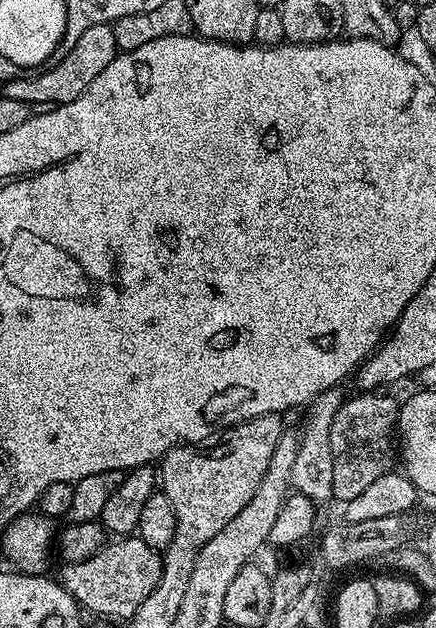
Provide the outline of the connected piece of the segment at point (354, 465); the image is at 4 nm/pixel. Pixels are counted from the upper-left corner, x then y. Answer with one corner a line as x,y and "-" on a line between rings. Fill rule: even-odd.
364,391
342,403
332,421
331,496
340,503
360,495
380,475
389,472
396,449
399,400
380,391

